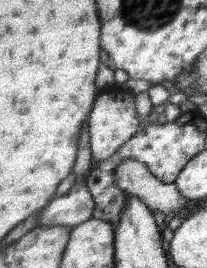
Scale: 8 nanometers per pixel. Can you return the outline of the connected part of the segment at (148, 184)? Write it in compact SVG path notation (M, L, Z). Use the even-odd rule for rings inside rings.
M125 157L114 171L115 185L145 202L151 209L175 215L187 207L189 200L182 196L174 183L163 183L150 173L145 163Z

